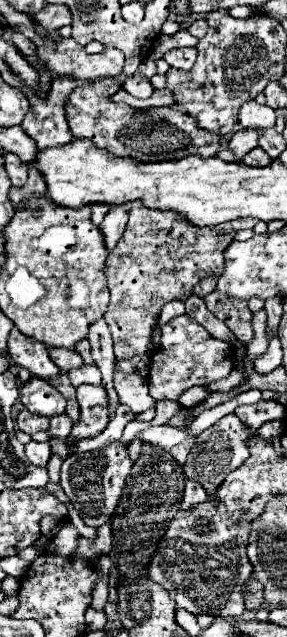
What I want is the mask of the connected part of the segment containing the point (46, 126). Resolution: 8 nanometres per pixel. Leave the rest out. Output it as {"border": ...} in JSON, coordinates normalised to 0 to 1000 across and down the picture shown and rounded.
{"border":[[[206,119],[178,132],[164,157],[143,157],[115,148],[115,170],[94,176],[94,185],[73,192],[73,201],[129,223],[136,235],[233,226],[254,220],[247,204],[226,188],[226,157],[261,138],[268,126],[240,119]]]}

